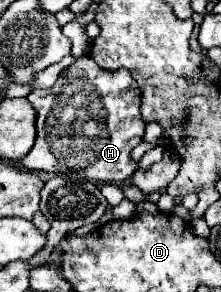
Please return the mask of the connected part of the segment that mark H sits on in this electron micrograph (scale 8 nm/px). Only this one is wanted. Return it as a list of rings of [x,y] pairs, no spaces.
[[[79,57],[69,69],[65,69],[53,87],[33,89],[27,95],[37,111],[37,141],[33,149],[21,159],[23,167],[29,171],[47,171],[63,177],[81,177],[89,181],[117,183],[131,177],[139,163],[133,161],[131,151],[143,141],[145,121],[141,117],[141,91],[133,81],[131,73],[125,69],[107,71],[101,69],[91,57]]]

